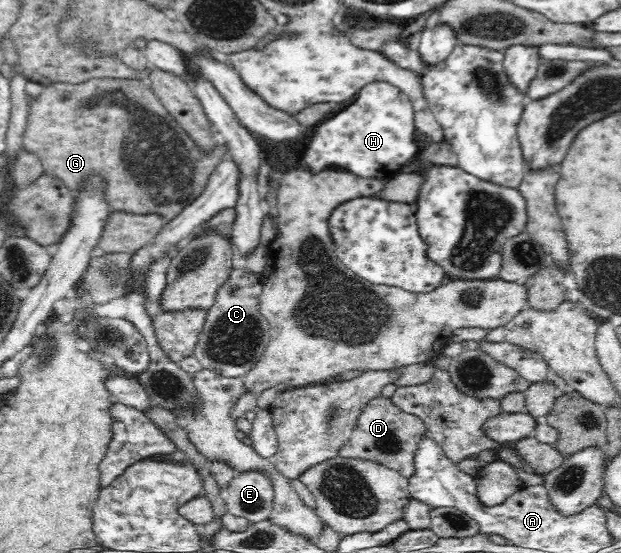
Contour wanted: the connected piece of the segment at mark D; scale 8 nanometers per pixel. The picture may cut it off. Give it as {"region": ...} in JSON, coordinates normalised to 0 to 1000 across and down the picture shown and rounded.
{"region":[[[605,716],[581,740],[567,790],[549,810],[546,825],[605,835],[660,866],[668,854],[667,825],[684,783],[683,765],[673,752],[647,743],[630,720]]]}

